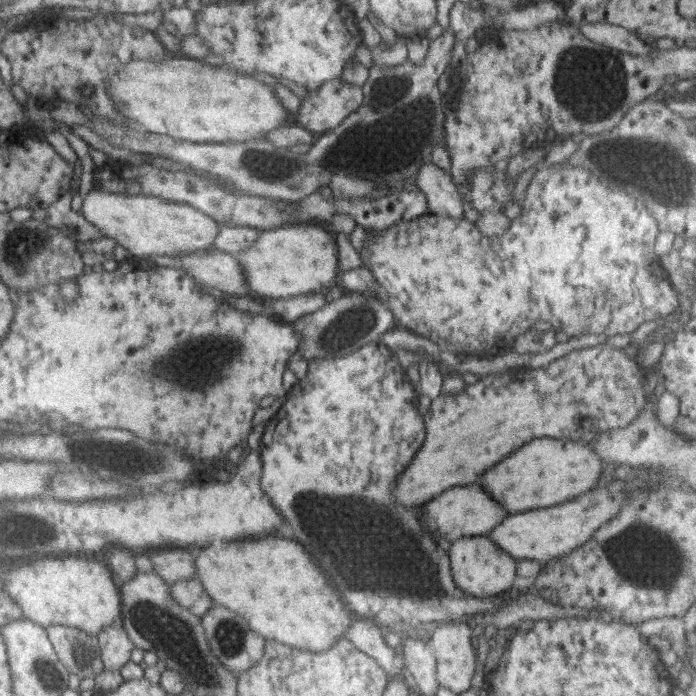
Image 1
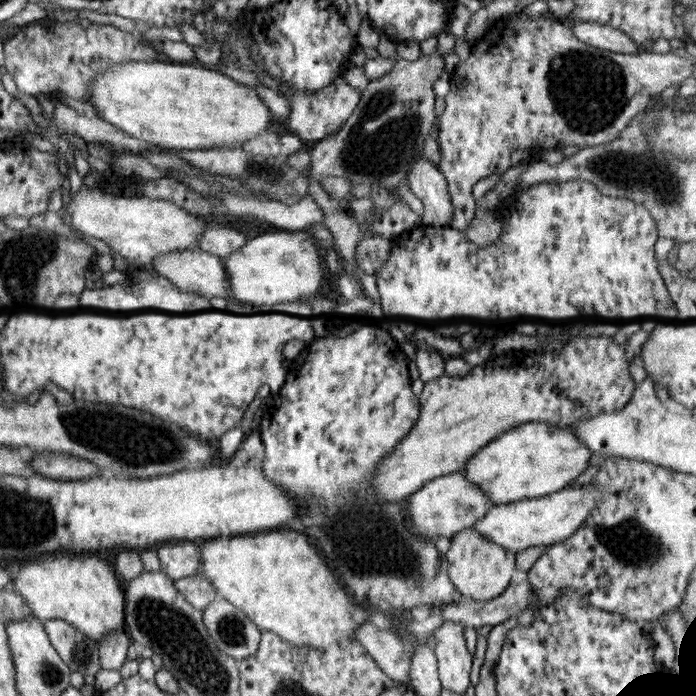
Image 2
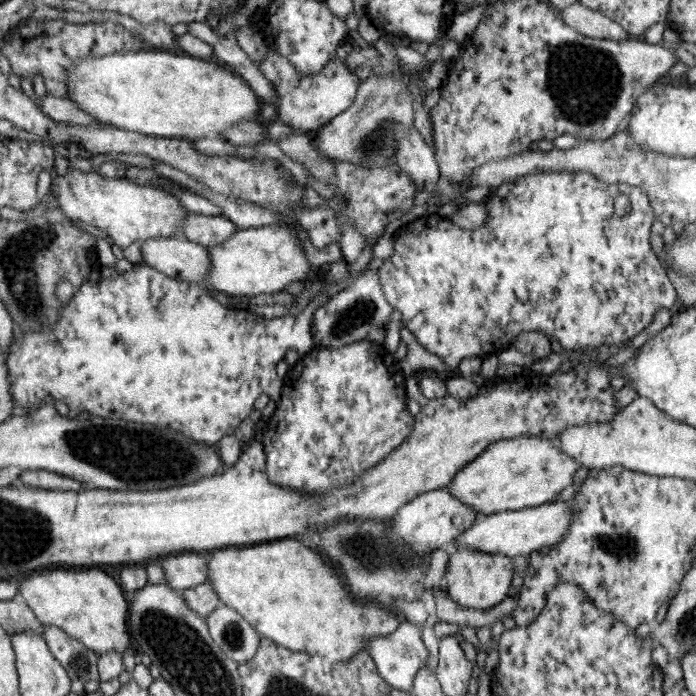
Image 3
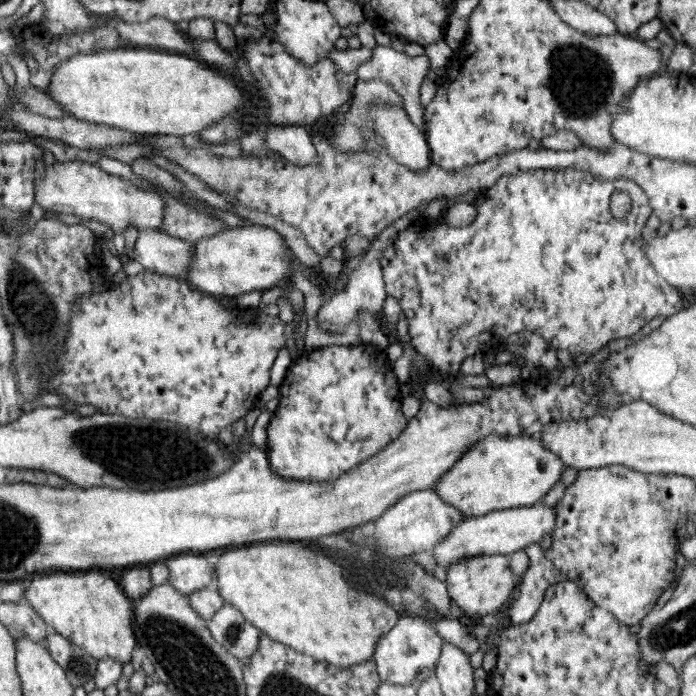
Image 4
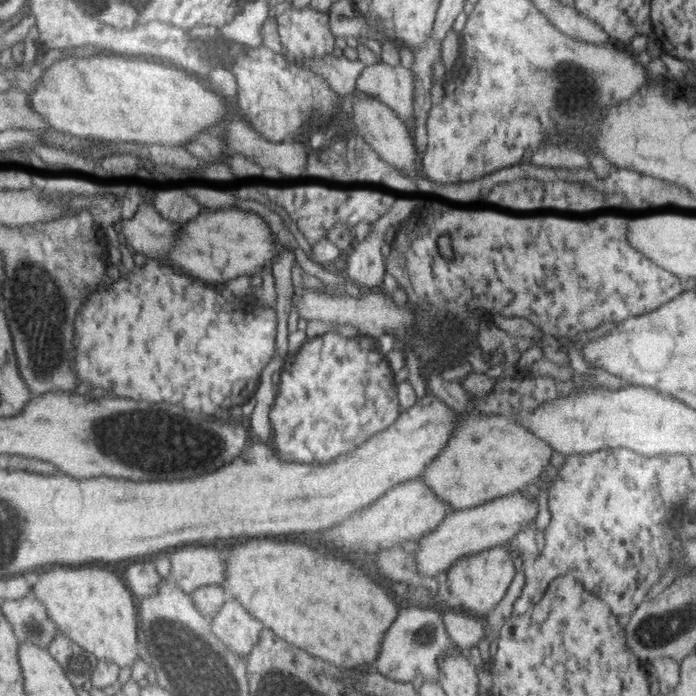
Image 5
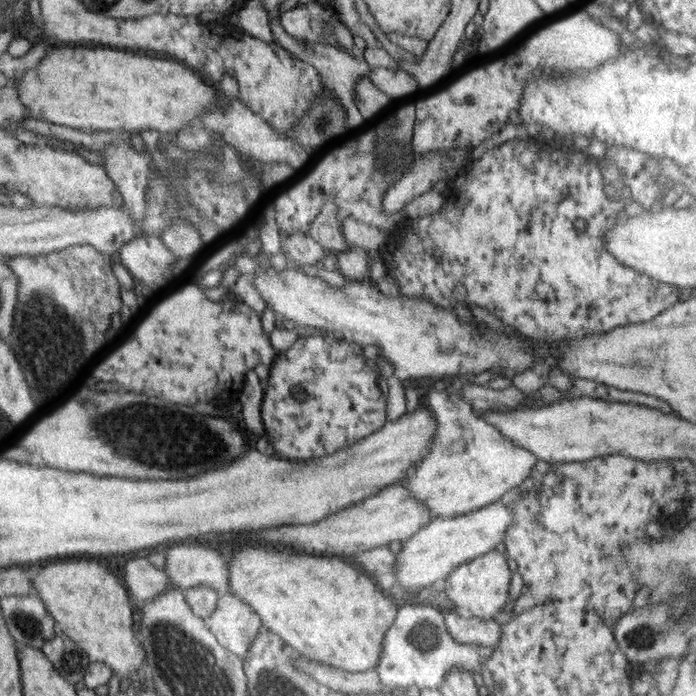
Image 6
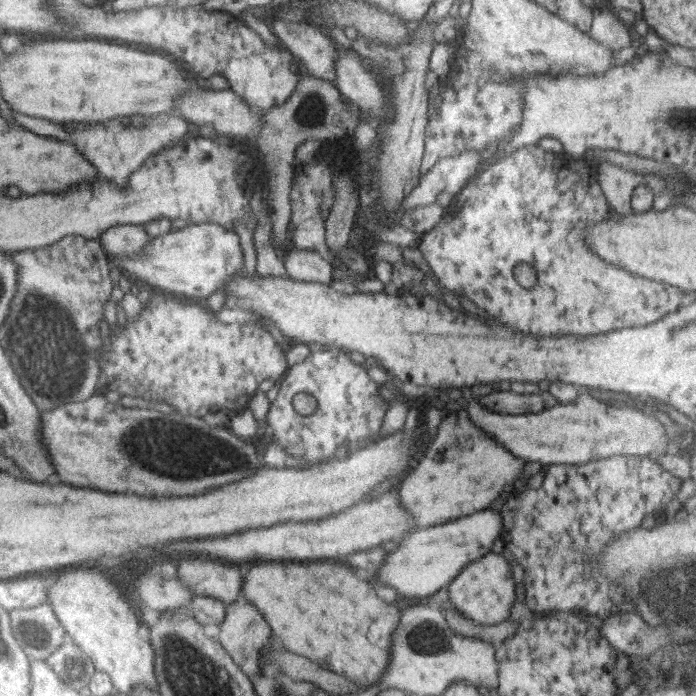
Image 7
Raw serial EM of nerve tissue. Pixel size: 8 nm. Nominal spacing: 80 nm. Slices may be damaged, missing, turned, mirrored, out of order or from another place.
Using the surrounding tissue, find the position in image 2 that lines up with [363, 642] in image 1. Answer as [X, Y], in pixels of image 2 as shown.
[363, 637]

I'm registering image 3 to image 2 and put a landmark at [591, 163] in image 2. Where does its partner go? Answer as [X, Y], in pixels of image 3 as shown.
[591, 153]

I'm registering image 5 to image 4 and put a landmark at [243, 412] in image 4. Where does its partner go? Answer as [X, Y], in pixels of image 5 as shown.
[244, 400]

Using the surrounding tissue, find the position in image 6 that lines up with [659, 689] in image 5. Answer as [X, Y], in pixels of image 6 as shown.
[658, 693]

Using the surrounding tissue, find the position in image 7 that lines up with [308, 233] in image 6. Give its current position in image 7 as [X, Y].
[321, 251]

